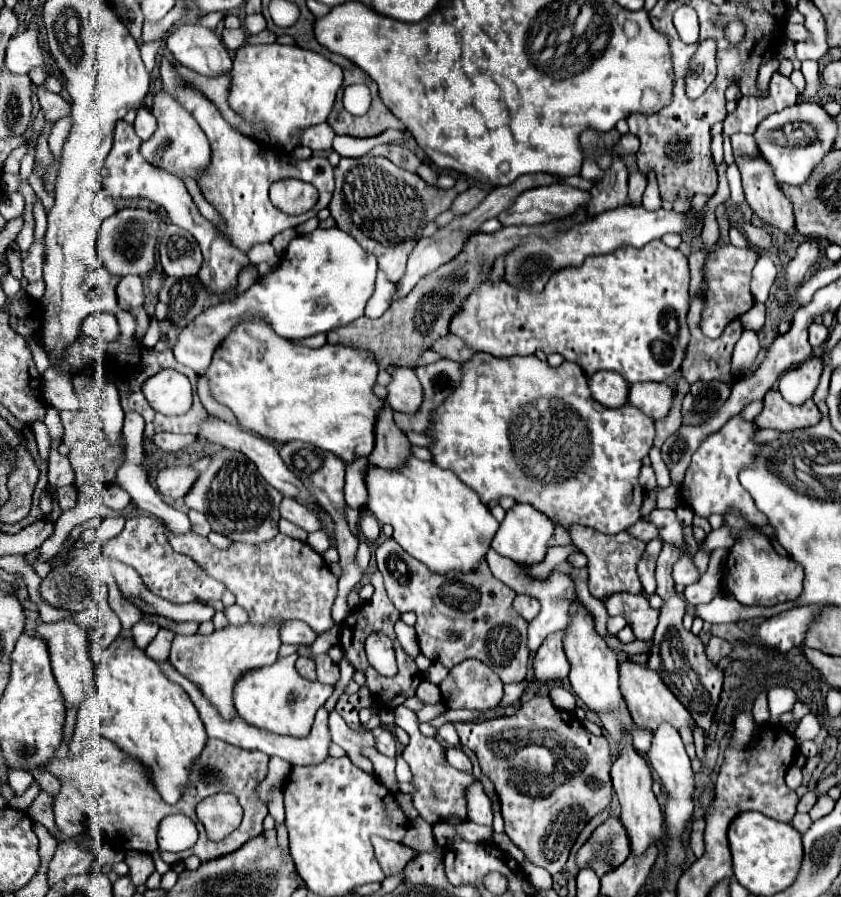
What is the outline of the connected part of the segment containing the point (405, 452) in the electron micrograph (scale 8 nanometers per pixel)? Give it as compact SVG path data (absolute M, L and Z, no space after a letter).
M385 406L379 414L377 428L375 428L375 450L369 456L369 462L377 468L385 470L399 470L411 456L411 442L407 436L395 426L393 410Z

